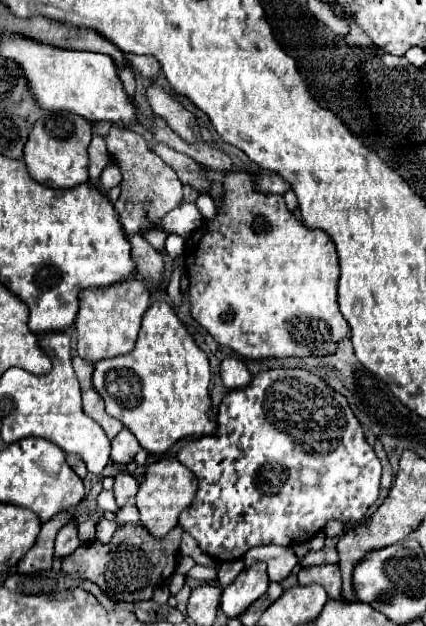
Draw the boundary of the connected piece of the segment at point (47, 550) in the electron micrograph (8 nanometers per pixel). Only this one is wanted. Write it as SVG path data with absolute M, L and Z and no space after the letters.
M63 513L63 515L55 515L55 519L49 519L47 523L41 525L41 533L35 541L35 545L25 553L25 557L19 561L17 571L21 575L27 573L39 573L43 569L51 569L51 561L53 561L53 541L57 531L69 521L71 513Z

